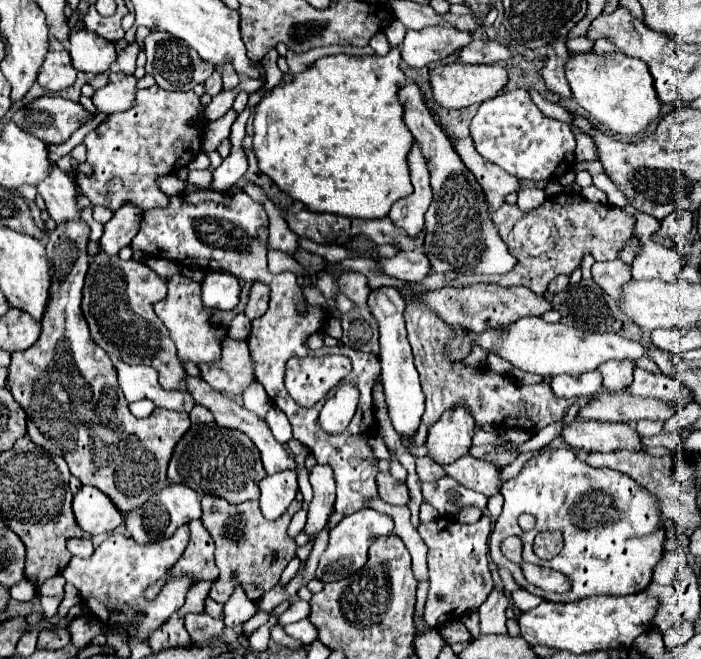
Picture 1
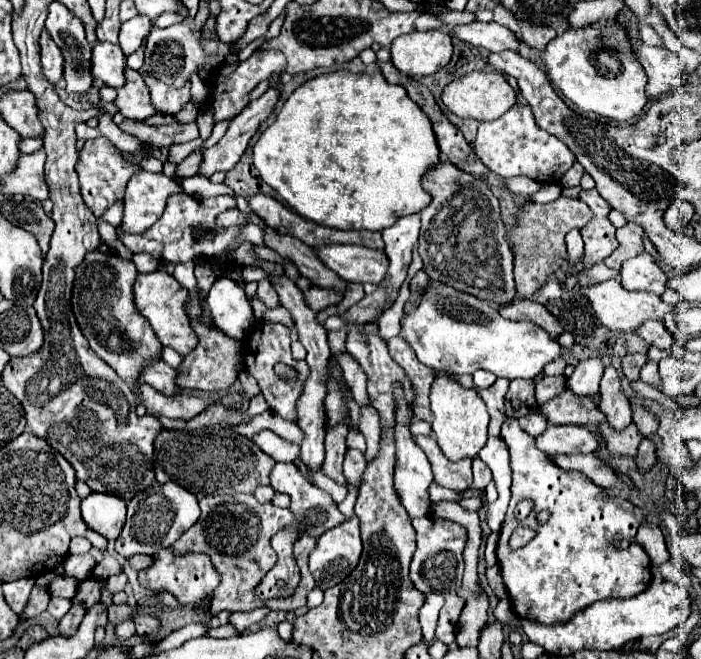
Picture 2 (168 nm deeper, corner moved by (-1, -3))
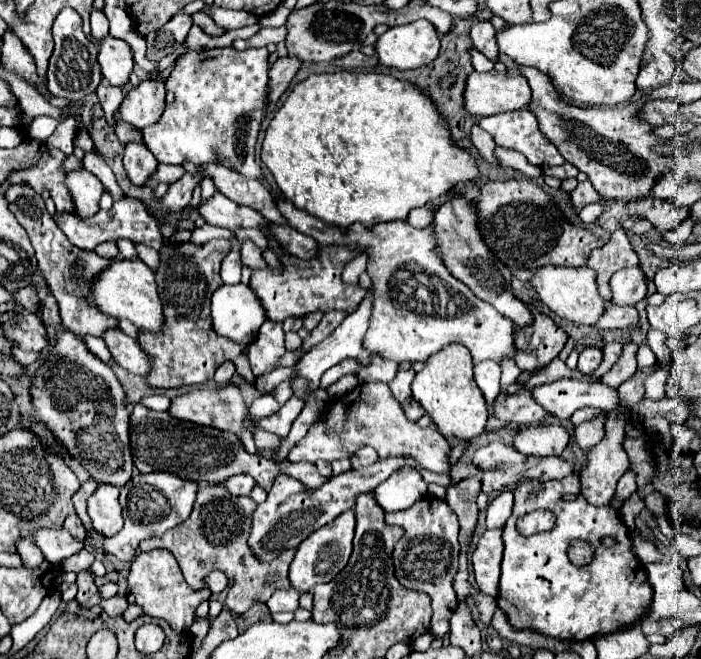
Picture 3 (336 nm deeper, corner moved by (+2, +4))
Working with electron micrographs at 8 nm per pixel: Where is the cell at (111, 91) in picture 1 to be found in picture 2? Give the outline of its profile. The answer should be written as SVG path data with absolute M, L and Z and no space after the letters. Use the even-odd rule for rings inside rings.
M128 67L124 75L126 75L126 83L118 89L118 97L114 101L118 111L128 119L138 119L138 121L154 115L156 109L150 103L150 93L140 73Z

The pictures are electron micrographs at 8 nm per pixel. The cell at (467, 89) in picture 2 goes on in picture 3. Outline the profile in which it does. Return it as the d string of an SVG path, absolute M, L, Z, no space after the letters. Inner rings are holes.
M519 70L473 72L467 78L465 110L483 118L521 110L531 102L531 88Z

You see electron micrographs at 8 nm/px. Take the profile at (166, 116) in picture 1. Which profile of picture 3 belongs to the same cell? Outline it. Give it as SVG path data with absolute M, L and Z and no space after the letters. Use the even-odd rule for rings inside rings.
M87 170L71 172L65 178L67 190L73 198L73 208L79 218L91 218L99 212L99 198L103 194L103 184L97 176Z

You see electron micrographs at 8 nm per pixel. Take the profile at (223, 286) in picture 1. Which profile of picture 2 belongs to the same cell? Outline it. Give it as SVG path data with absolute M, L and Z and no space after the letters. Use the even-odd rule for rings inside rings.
M226 275L214 281L206 303L216 327L238 341L242 341L256 323L244 289Z

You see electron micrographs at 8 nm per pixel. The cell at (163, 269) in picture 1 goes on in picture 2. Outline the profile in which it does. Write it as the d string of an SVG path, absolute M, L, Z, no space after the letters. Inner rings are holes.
M134 255L132 263L138 267L140 273L152 273L158 269L158 261L150 259L150 255Z

